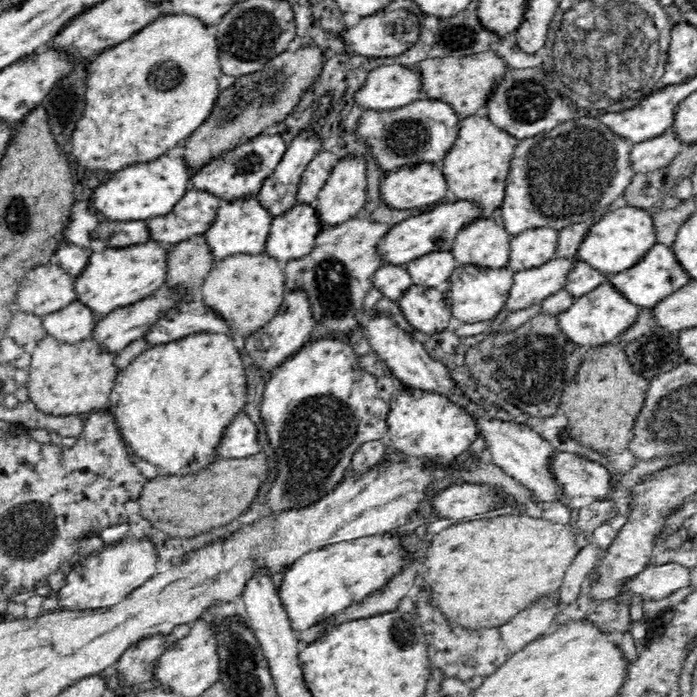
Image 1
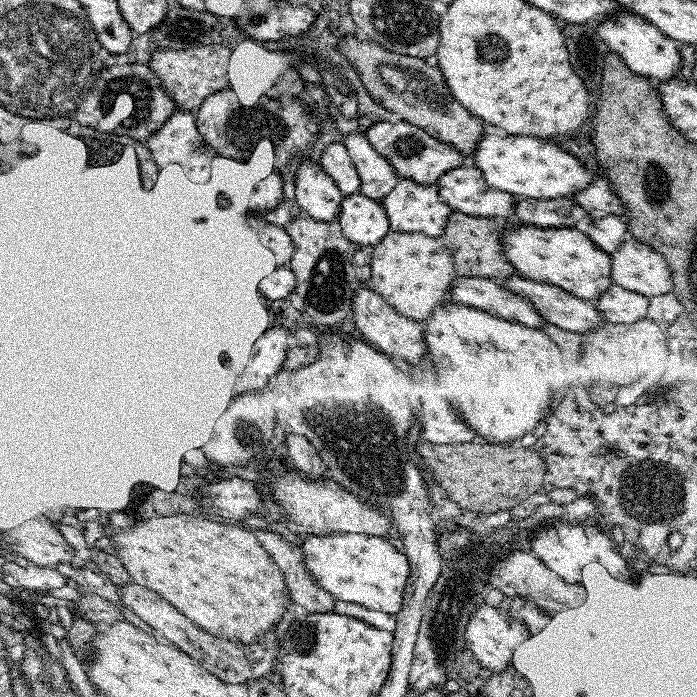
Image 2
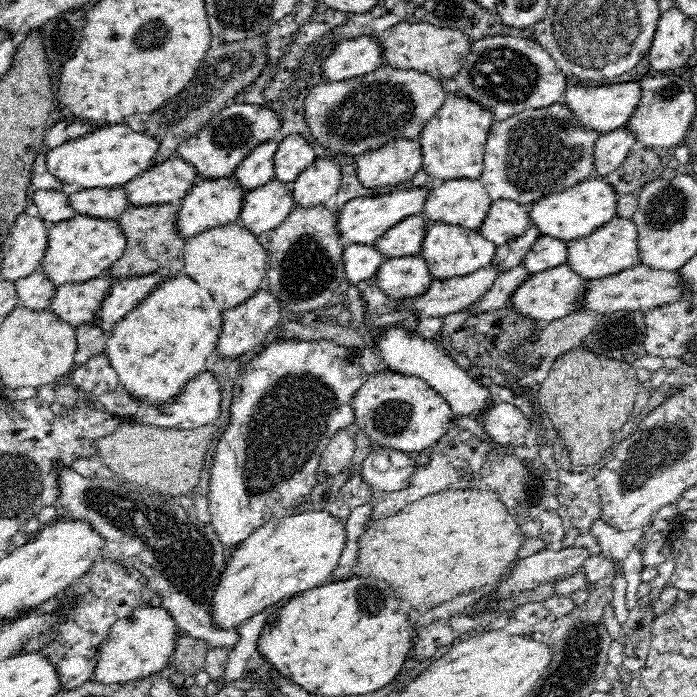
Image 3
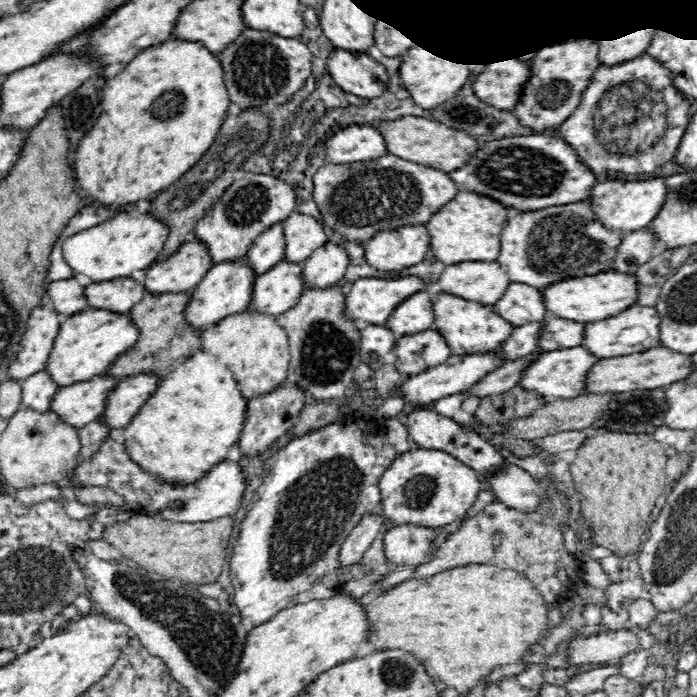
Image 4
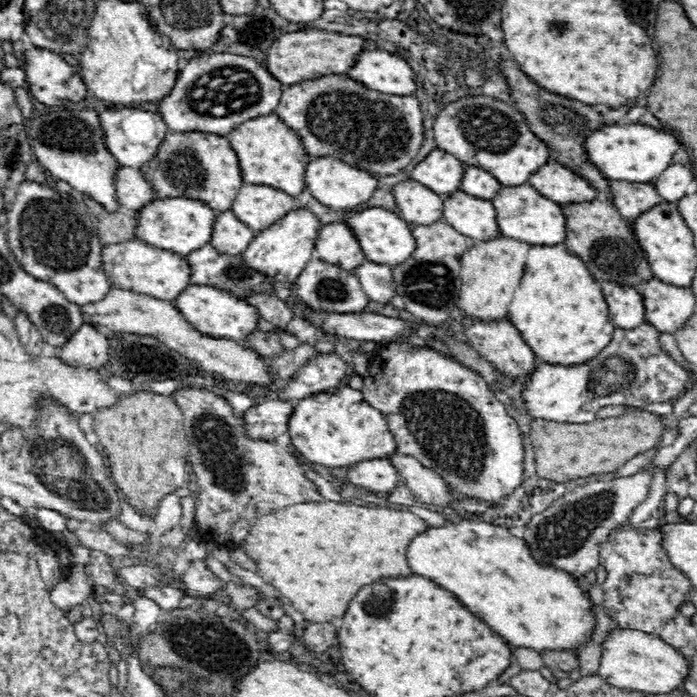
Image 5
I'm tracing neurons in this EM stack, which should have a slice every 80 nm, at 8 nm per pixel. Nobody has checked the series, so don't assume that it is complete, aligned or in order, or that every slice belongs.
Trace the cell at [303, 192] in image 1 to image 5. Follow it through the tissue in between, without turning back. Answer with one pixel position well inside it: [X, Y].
[439, 171]

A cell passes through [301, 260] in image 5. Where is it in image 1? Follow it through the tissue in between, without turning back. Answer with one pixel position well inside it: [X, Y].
[476, 294]

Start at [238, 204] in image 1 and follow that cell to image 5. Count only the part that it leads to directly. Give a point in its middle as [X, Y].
[520, 213]

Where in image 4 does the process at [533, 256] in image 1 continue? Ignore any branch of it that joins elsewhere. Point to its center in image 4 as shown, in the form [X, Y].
[524, 306]

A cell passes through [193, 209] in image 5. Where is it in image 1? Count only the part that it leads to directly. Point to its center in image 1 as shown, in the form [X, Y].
[620, 241]

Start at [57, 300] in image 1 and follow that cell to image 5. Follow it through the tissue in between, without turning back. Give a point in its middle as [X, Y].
[693, 209]

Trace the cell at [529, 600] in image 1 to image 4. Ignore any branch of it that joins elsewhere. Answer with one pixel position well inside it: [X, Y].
[462, 622]

